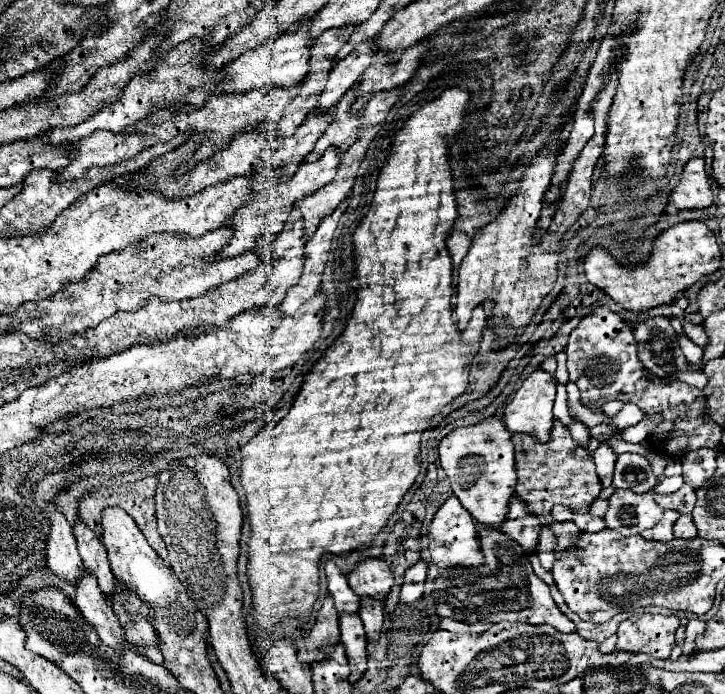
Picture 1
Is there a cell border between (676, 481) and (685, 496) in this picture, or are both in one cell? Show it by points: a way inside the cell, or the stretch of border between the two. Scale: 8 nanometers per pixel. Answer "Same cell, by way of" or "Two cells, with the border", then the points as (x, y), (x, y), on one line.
Two cells, with the border (654, 489), (658, 493), (668, 494), (676, 492), (686, 483)

